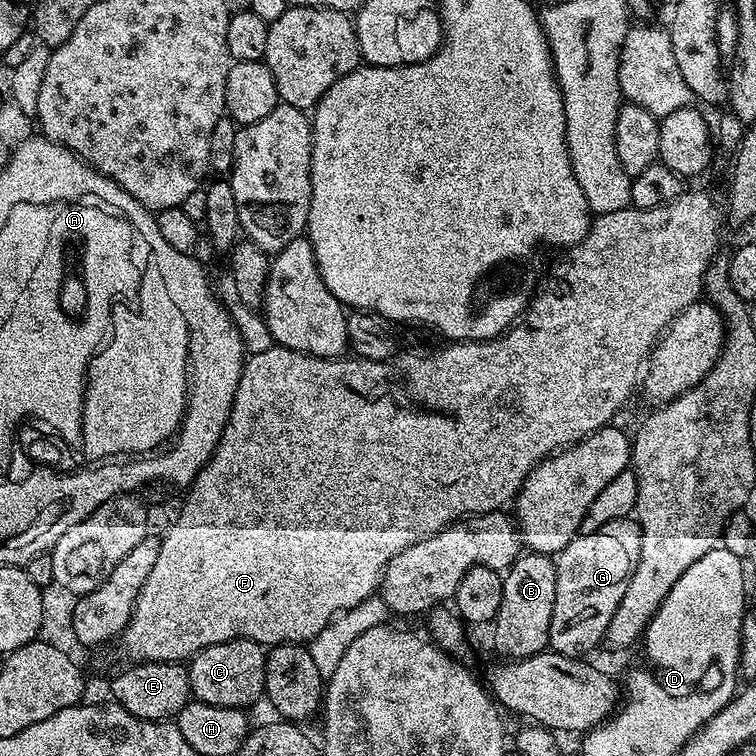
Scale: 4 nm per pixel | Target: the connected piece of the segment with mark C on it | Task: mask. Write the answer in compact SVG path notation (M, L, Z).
M231 640L202 649L187 665L191 695L210 706L247 709L248 704L265 695L265 653L253 640Z

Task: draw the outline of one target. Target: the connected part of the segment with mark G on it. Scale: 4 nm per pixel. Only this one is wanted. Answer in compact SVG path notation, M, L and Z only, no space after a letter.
M625 518L622 520L615 520L614 522L606 522L606 526L602 526L593 532L586 532L575 536L571 542L561 552L555 553L554 559L556 561L556 589L554 590L554 610L550 618L550 634L548 635L548 642L551 651L562 654L563 656L571 656L573 658L587 657L587 652L592 652L599 646L607 637L608 627L610 626L610 618L614 618L614 610L618 610L618 602L622 602L622 594L626 594L626 586L630 582L630 578L634 574L634 570L640 561L640 551L642 550L642 534L640 533L640 526L635 519Z

